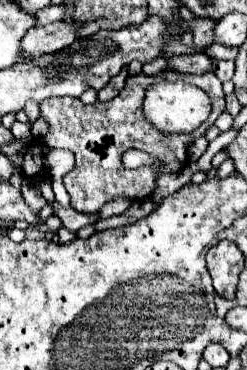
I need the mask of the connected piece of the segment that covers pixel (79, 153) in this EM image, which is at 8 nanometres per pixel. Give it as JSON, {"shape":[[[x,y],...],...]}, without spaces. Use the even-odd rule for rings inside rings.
{"shape":[[[163,70],[155,76],[149,76],[145,72],[127,76],[125,88],[109,102],[95,102],[95,104],[83,104],[79,98],[73,96],[59,96],[59,98],[47,98],[39,104],[41,114],[39,118],[47,122],[47,134],[43,134],[35,144],[31,144],[23,156],[21,170],[27,178],[35,178],[39,174],[47,174],[47,152],[53,148],[67,148],[75,152],[75,168],[63,176],[63,184],[67,192],[71,194],[71,207],[74,210],[87,214],[95,214],[105,202],[113,198],[131,198],[131,200],[143,200],[151,196],[155,190],[155,170],[149,166],[125,170],[121,166],[121,156],[129,148],[145,150],[153,156],[157,156],[167,172],[179,172],[187,164],[187,148],[189,148],[189,135],[171,134],[161,136],[157,128],[153,128],[145,116],[141,116],[141,98],[149,84],[161,82],[161,80],[185,80],[189,84],[195,84],[207,96],[211,98],[213,114],[209,120],[193,131],[190,135],[192,141],[205,136],[207,128],[211,128],[217,120],[217,116],[225,110],[225,92],[221,88],[221,82],[215,74],[203,74],[203,76],[189,76],[175,70]]]}

